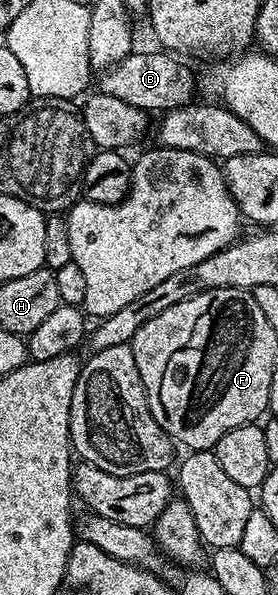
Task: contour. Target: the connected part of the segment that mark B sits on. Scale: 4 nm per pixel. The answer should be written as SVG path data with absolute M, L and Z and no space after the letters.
M133 50L131 55L118 61L118 65L109 67L99 76L99 90L110 97L118 97L118 101L126 101L149 113L163 113L188 106L193 102L195 95L192 94L196 91L196 79L192 76L191 69L186 64L179 63L175 54L155 50Z

